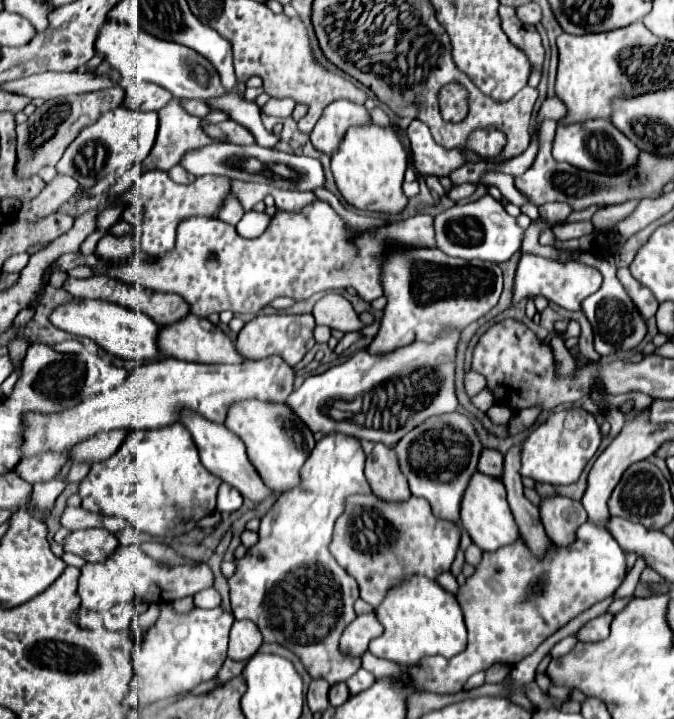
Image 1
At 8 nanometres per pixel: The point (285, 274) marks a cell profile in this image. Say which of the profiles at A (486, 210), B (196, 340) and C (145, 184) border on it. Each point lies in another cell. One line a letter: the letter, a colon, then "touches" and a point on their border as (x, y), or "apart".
A: touches (433, 230)
B: touches (198, 315)
C: touches (177, 231)

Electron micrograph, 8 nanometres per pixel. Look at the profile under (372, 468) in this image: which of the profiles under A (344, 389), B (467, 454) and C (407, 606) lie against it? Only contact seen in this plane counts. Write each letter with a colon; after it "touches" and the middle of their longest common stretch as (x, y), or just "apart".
A: touches (383, 444)
B: touches (401, 471)
C: apart

